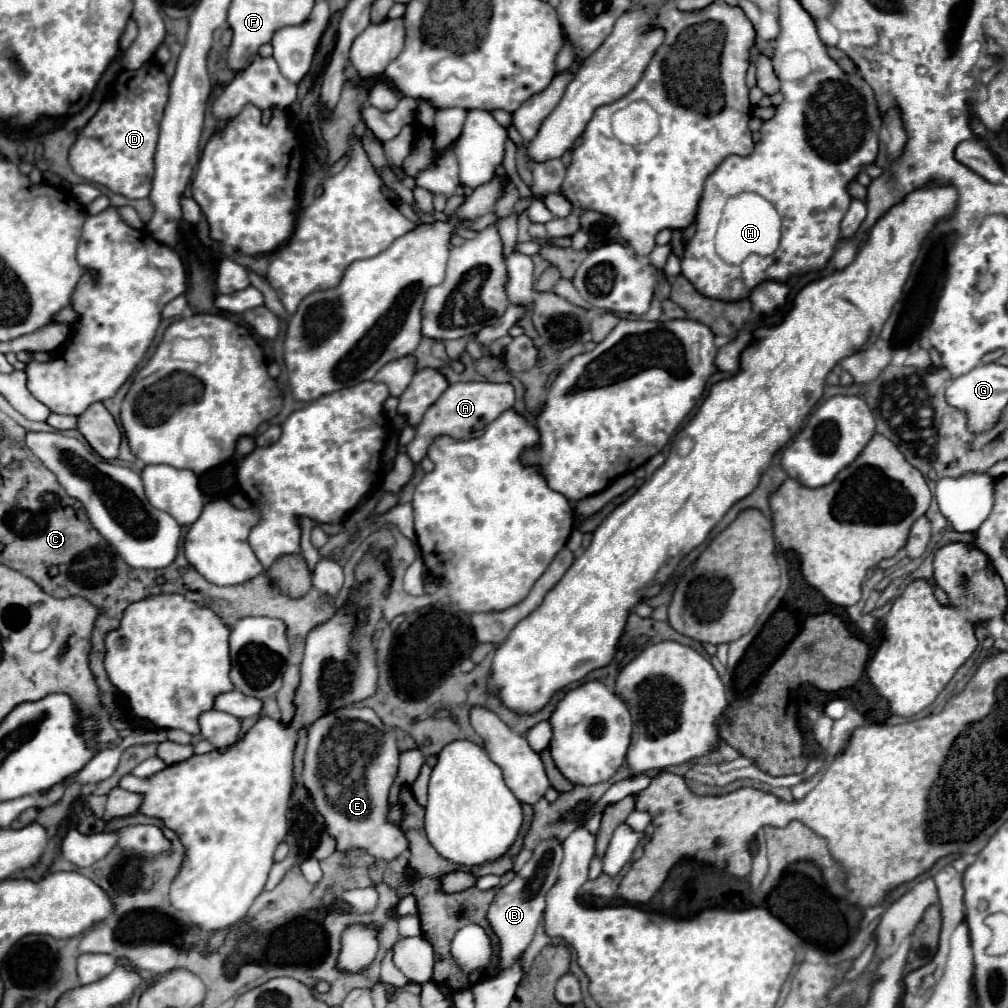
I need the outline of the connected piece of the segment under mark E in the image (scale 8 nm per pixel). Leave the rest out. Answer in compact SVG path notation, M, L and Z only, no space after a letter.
M341 708L333 714L325 714L309 728L303 784L311 792L317 812L325 816L329 834L337 840L337 850L359 848L371 856L393 860L409 850L409 842L399 826L387 822L387 798L389 788L397 776L399 748L393 734L385 728L381 718L371 708Z

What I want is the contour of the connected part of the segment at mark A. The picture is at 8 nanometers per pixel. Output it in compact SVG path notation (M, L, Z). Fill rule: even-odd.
M457 382L451 384L441 398L425 412L423 420L415 428L415 438L407 444L409 458L417 464L427 455L429 444L439 436L451 436L457 440L473 438L473 434L481 434L489 422L493 422L499 414L513 408L515 404L515 388L511 384L499 382Z

